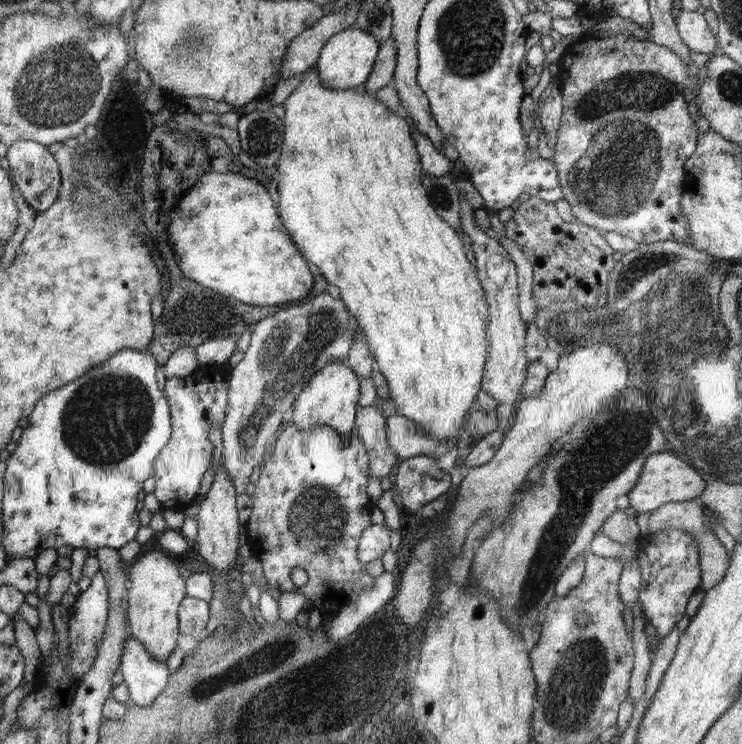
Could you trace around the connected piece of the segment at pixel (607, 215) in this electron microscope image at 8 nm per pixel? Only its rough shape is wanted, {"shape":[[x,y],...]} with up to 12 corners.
{"shape":[[570,42],[552,162],[576,222],[691,244],[687,63]]}

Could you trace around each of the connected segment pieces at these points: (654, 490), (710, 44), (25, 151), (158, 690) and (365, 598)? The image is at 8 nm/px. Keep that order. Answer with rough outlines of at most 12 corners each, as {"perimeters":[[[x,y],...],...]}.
{"perimeters":[[[669,450],[648,457],[628,493],[630,508],[652,512],[699,497],[707,481]],[[672,7],[679,35],[691,50],[712,56],[718,38],[704,10]],[[14,142],[5,158],[20,196],[42,213],[61,174],[48,147]],[[133,637],[119,669],[131,704],[151,705],[164,692],[168,665]],[[384,571],[329,625],[328,639],[348,639],[390,601],[396,578]]]}

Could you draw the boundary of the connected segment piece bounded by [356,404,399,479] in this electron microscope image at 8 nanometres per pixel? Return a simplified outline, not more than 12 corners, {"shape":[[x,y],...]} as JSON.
{"shape":[[376,404],[360,407],[356,431],[371,455],[374,478],[388,477],[399,459],[388,444]]}

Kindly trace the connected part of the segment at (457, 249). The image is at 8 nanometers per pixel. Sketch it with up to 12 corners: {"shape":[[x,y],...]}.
{"shape":[[309,66],[278,210],[395,412],[455,438],[490,309],[406,117]]}

